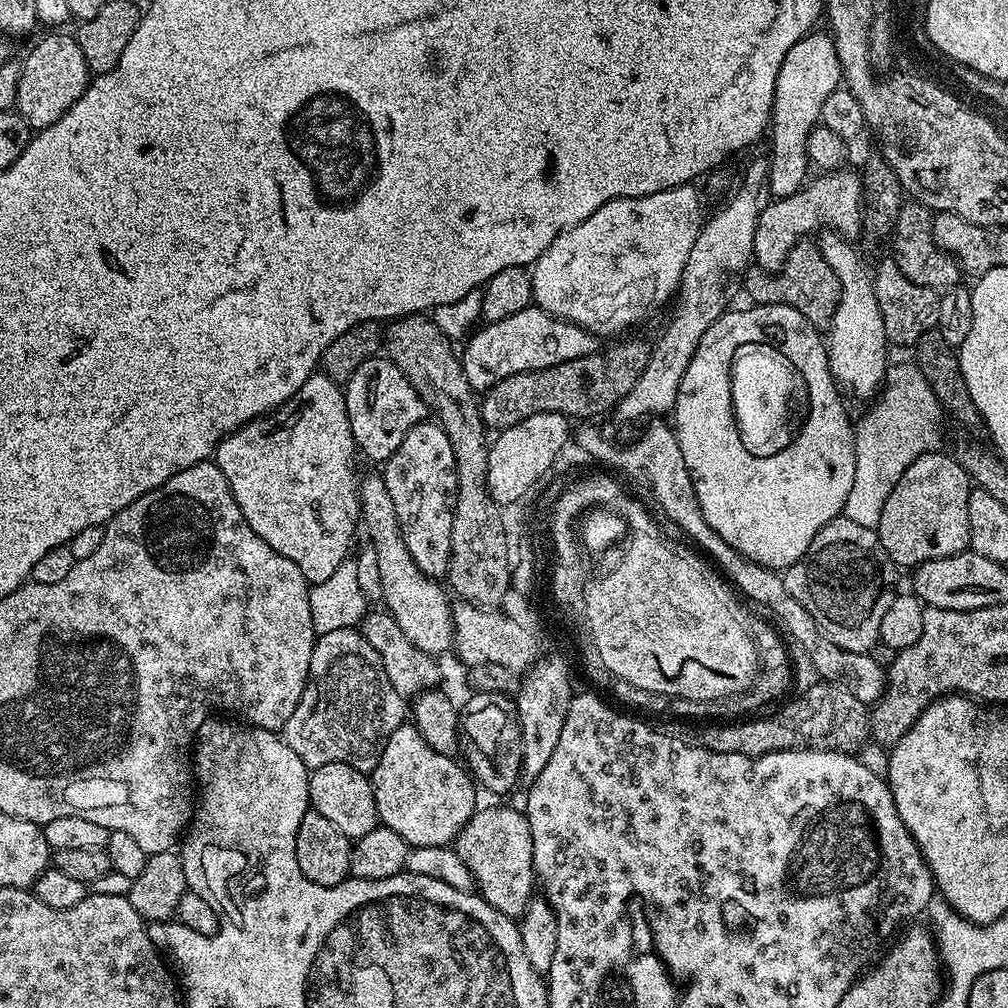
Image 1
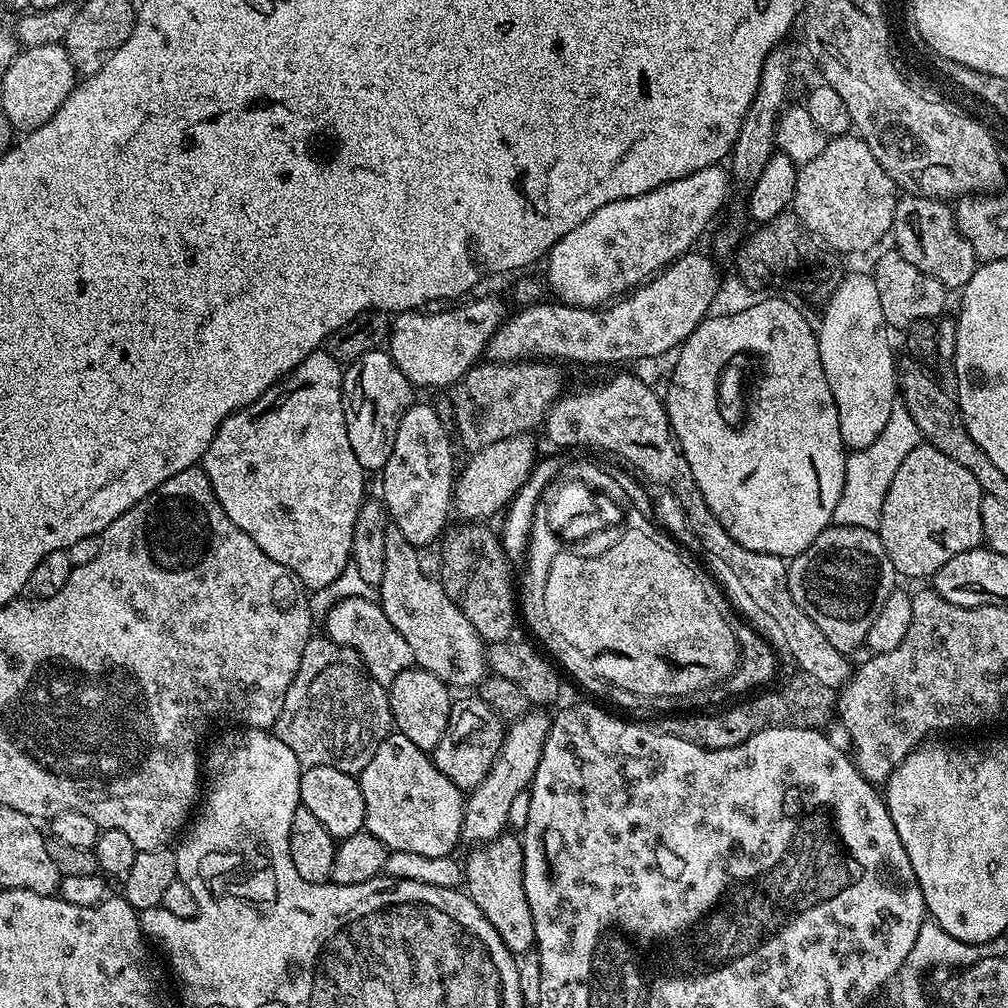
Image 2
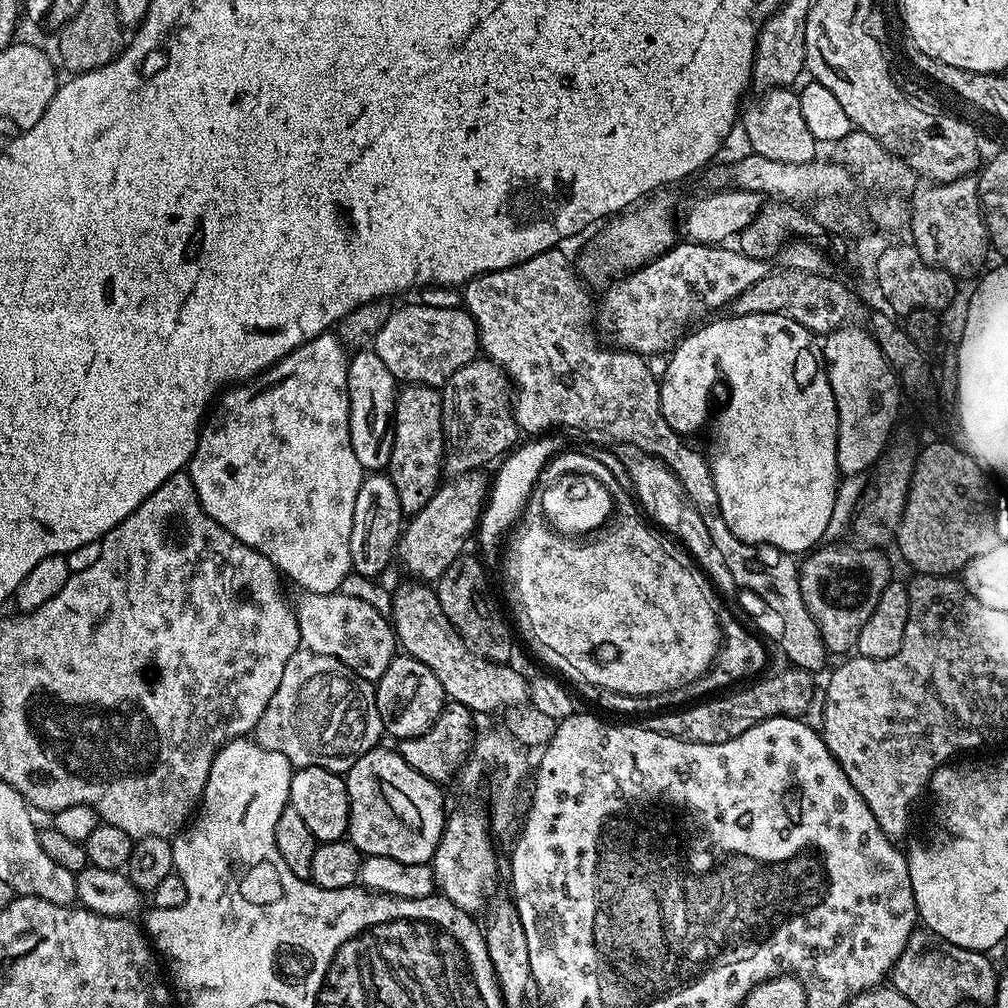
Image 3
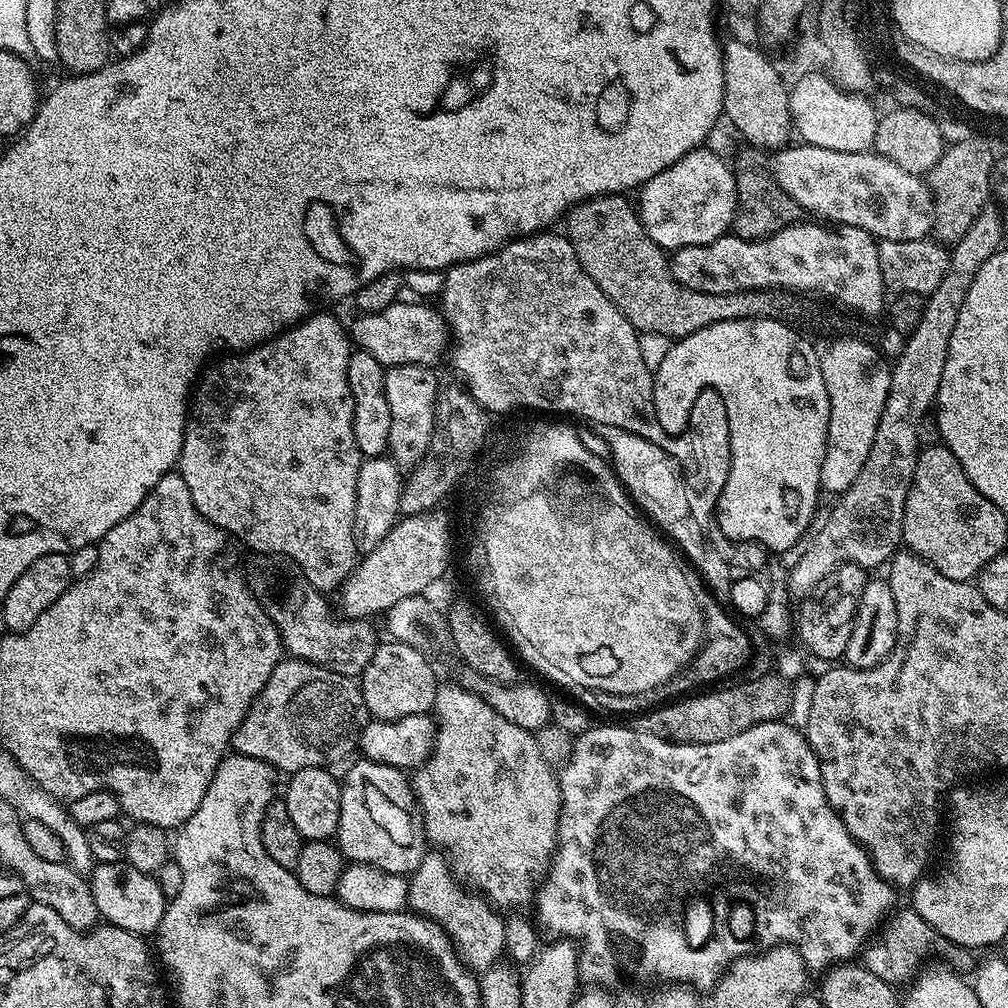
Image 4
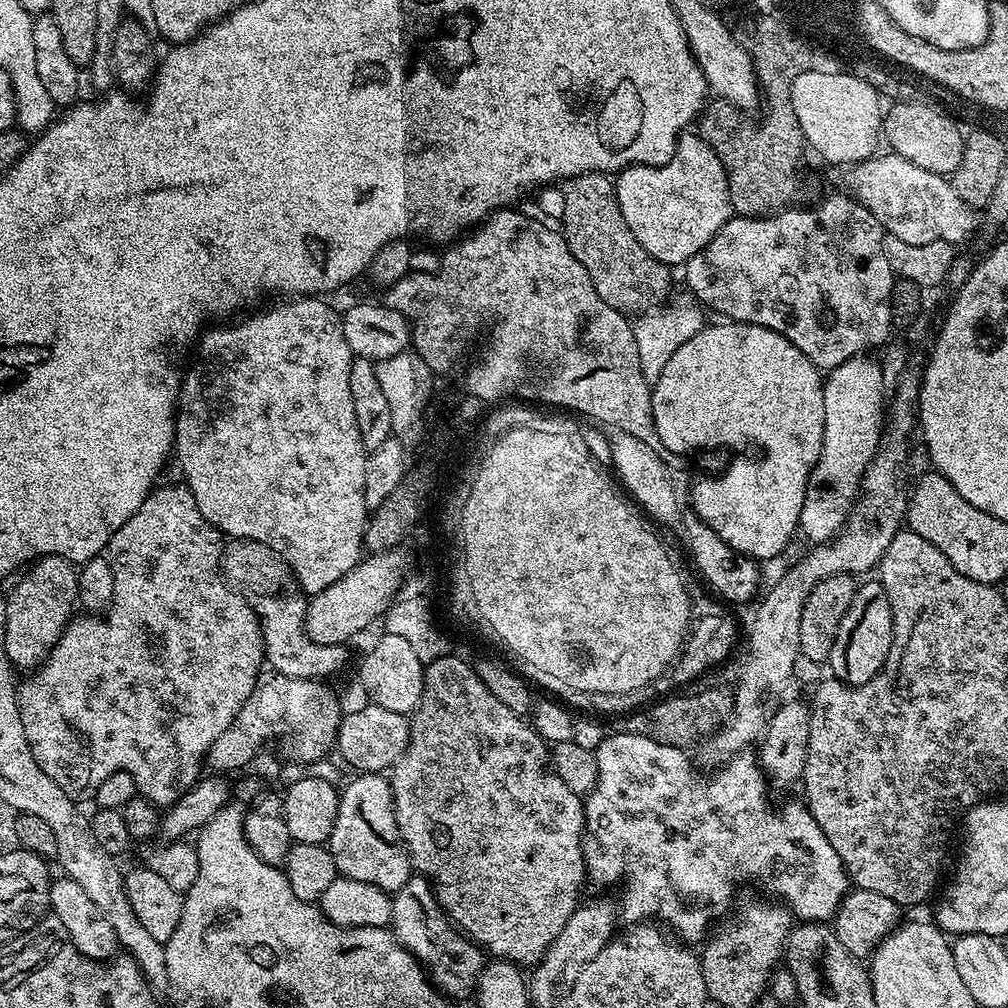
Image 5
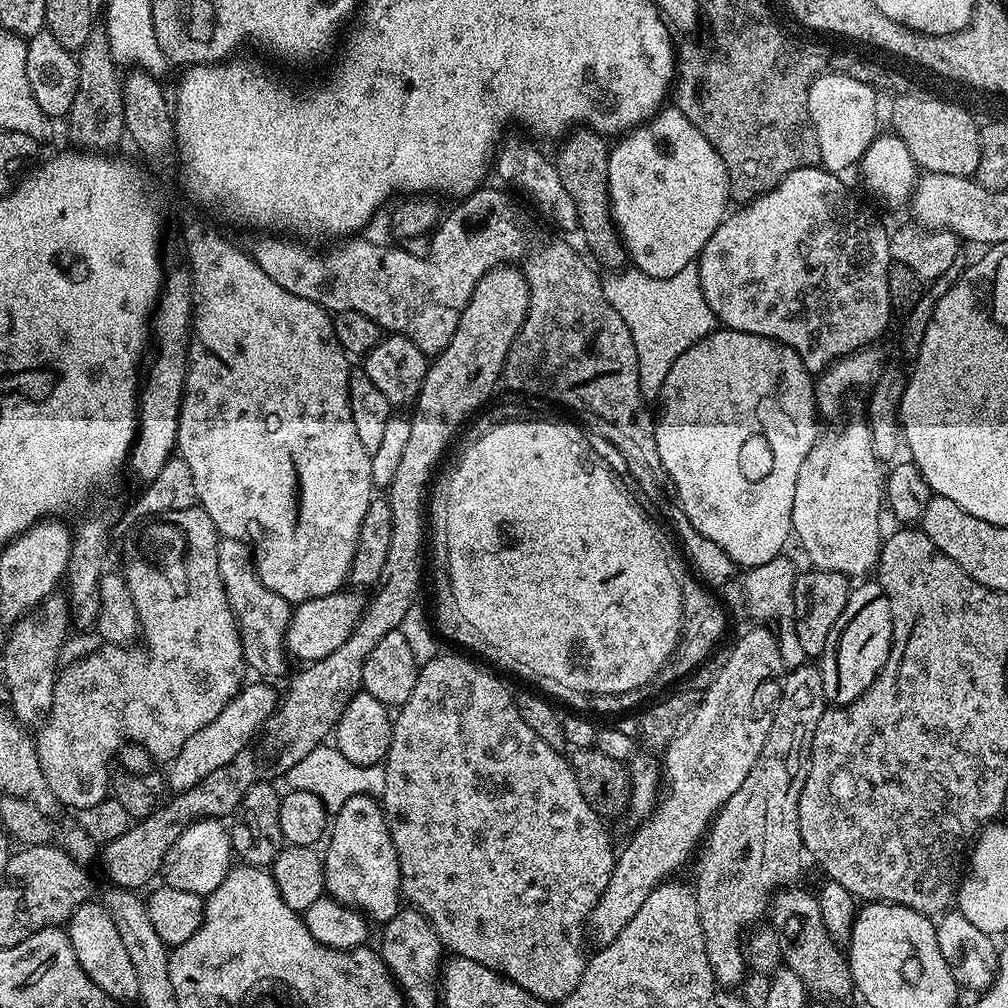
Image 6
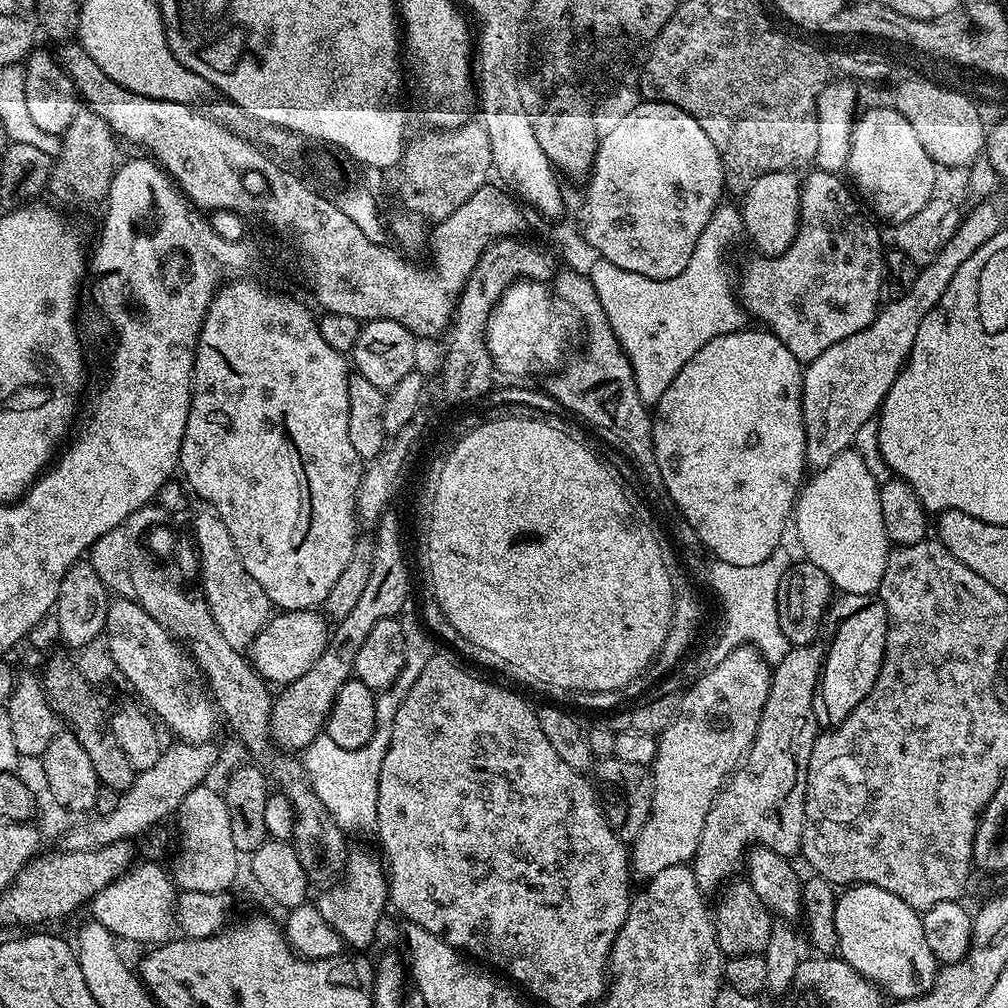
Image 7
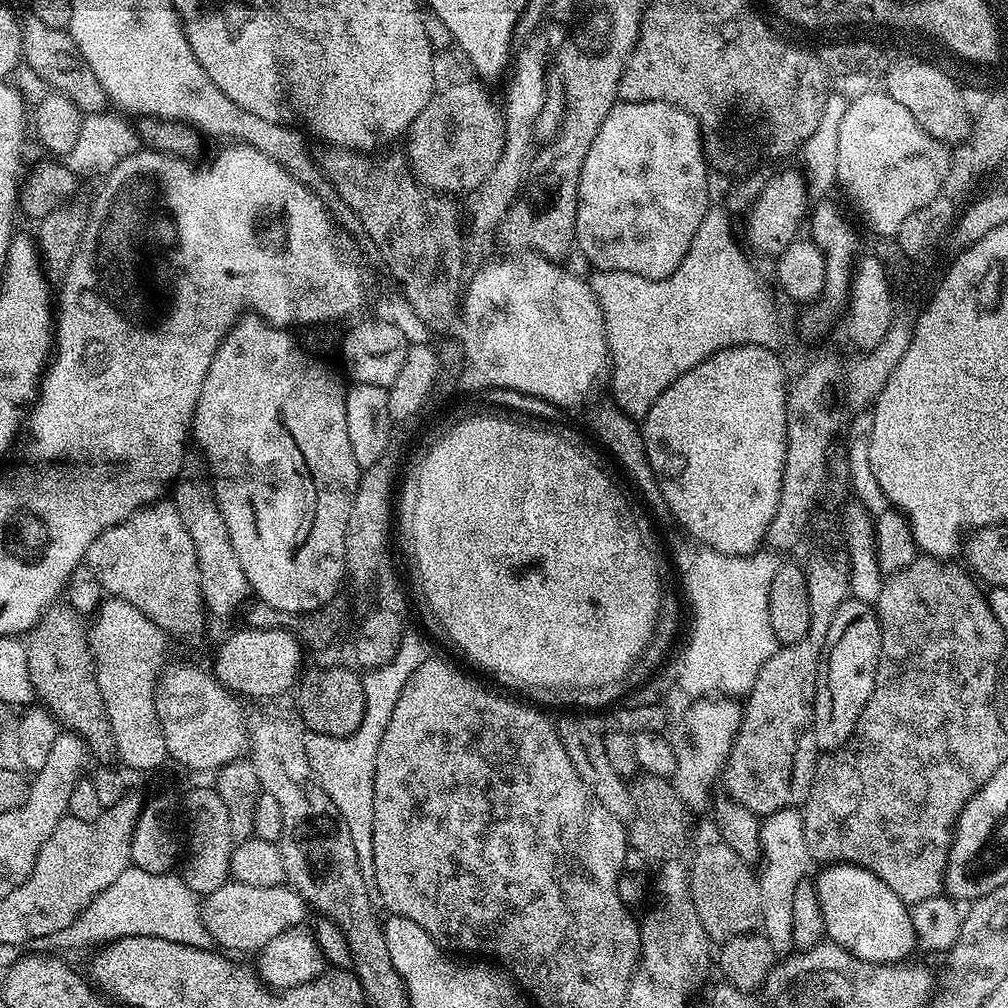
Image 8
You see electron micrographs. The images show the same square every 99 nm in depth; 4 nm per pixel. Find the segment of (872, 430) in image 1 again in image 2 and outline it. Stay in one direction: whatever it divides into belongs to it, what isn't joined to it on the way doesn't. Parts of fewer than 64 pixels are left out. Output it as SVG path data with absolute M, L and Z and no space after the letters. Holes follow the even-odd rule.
M903 406L893 408L882 434L878 434L878 438L874 438L870 446L855 449L848 456L843 492L835 506L833 523L862 526L863 529L877 531L881 522L882 502L894 480L895 471L902 466L906 454L910 454L910 450L914 450L921 442L918 422L914 422L908 409Z

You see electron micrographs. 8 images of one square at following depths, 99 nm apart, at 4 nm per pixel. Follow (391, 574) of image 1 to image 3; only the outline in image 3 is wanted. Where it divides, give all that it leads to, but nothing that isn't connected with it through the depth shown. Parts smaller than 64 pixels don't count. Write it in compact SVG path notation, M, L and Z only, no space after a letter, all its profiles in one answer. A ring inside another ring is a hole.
M408 582L395 589L390 619L399 647L418 662L434 670L442 682L445 697L451 703L466 706L473 714L480 712L503 713L528 700L528 680L511 663L495 664L482 658L460 637L458 630L442 614L435 591L424 582Z

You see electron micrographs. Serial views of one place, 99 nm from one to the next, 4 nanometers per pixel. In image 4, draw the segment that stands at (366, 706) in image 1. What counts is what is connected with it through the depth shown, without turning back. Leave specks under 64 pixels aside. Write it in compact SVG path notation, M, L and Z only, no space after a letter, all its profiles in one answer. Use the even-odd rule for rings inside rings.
M295 658L281 659L274 666L266 686L257 694L250 710L232 736L231 747L239 755L258 758L272 765L273 769L284 774L291 774L303 768L323 768L333 766L339 760L347 758L357 751L360 743L360 731L367 726L369 714L366 702L362 698L359 683L351 676L343 676L329 668L319 668L306 660Z

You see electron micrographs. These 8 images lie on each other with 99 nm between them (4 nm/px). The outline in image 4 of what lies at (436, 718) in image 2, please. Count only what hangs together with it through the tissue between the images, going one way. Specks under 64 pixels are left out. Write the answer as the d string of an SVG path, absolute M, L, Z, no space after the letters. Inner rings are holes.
M389 639L387 643L377 643L374 658L370 658L366 670L361 672L358 677L369 717L374 720L397 720L398 718L410 718L414 714L431 713L436 707L436 689L438 687L438 679L436 680L436 672L432 669L431 662L424 657L425 653L421 649L406 646L394 639Z

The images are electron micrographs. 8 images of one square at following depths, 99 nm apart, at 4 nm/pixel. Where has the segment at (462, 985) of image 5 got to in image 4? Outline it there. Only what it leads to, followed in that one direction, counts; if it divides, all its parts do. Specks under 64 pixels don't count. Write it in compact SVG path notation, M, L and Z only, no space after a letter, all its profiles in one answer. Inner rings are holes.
M425 851L422 862L411 873L408 881L409 907L417 915L433 920L447 932L448 939L452 941L465 968L473 973L483 974L503 957L500 955L505 955L505 917L500 917L503 915L483 895L473 894L461 887L452 875L447 859L439 851Z

